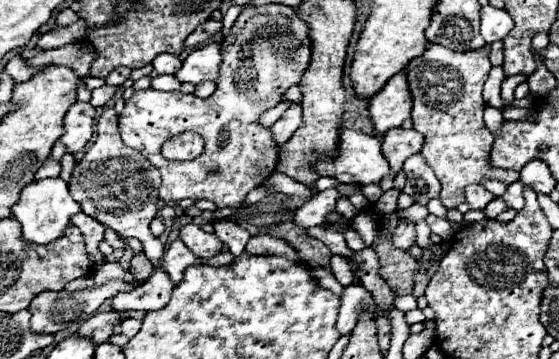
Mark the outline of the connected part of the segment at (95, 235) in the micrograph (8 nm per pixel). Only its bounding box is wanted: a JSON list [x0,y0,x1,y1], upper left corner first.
[73,213,105,269]

